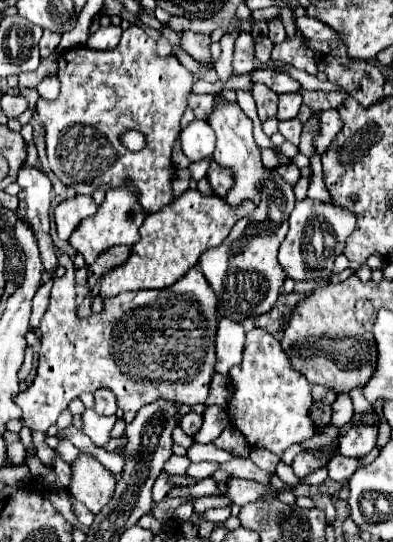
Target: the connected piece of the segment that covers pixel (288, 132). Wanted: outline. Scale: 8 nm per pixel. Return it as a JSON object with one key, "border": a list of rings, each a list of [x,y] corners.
{"border":[[[298,118],[288,120],[288,122],[280,122],[278,132],[280,132],[288,142],[292,142],[292,144],[298,146],[298,142],[300,142],[300,132],[302,132],[302,124],[300,124]]]}

